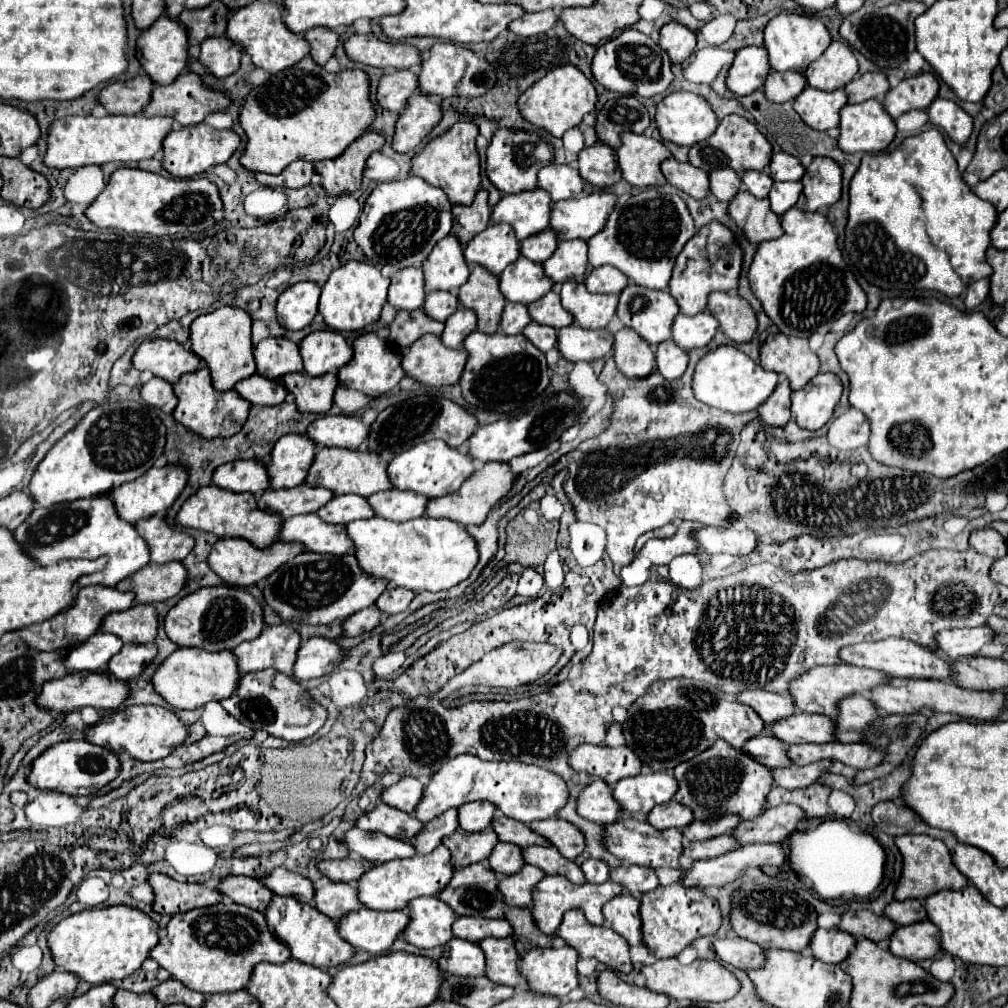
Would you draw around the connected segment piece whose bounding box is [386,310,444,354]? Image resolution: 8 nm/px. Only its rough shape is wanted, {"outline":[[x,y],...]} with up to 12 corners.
{"outline":[[400,310],[386,342],[402,354],[424,334],[440,336],[444,322],[422,310]]}

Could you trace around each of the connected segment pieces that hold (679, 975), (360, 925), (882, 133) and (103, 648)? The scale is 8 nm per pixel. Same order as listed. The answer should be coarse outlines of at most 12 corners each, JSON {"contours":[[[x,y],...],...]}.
{"contours":[[[718,960],[644,966],[646,988],[672,1000],[722,1002],[740,990]],[[360,908],[340,920],[356,950],[380,954],[404,932],[406,912]],[[878,100],[840,110],[838,148],[880,152],[896,134]],[[92,634],[68,650],[70,672],[94,672],[120,652],[114,634]]]}

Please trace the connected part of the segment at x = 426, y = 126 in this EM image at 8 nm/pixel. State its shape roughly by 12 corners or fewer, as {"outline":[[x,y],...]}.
{"outline":[[424,92],[408,100],[396,124],[394,150],[412,152],[442,120]]}

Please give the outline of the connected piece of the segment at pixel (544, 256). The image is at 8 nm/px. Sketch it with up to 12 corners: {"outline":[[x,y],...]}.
{"outline":[[544,230],[520,242],[520,254],[544,262],[556,250],[556,234]]}

